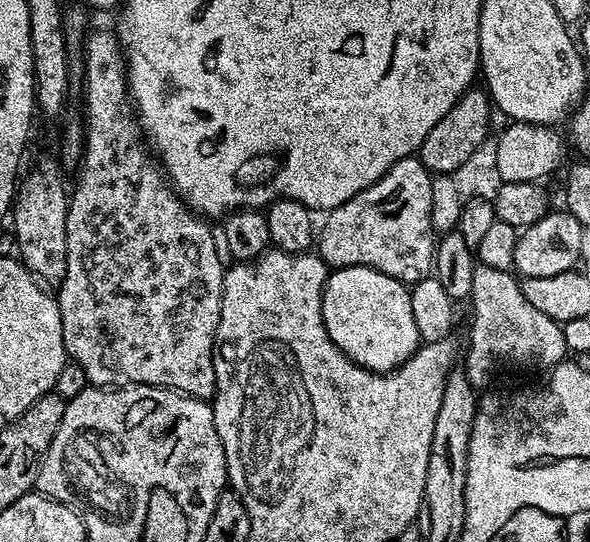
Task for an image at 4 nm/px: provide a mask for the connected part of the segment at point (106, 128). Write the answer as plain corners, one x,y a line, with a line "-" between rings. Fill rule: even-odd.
92,32
82,46
83,53
83,113
85,118
85,136
83,138
83,157
74,174
75,189
70,190
67,202
67,262
65,279
58,282
57,300
61,315
61,331
68,358
85,371
88,382
95,387
126,387
128,385
157,385
165,389
174,389
189,397
198,397
210,402
215,396
215,372
213,371
213,343
217,323
221,319
221,299
223,298
223,274
225,264
219,258
220,246
217,237
211,234
206,220
194,209
184,203
175,191
160,162
149,152
141,136
134,104
129,96
129,73
125,60
125,50
114,32

